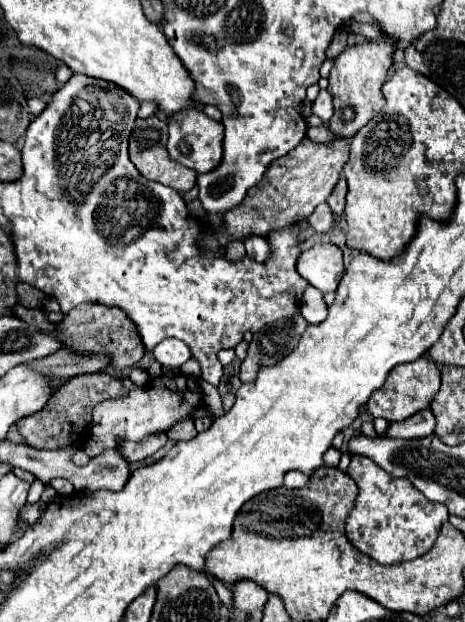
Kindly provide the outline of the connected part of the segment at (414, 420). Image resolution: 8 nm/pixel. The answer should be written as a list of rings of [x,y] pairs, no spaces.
[[[423,409],[419,413],[415,413],[413,417],[399,421],[399,423],[391,423],[387,437],[403,437],[403,439],[419,439],[419,437],[427,437],[431,435],[435,429],[435,417],[431,409]]]

